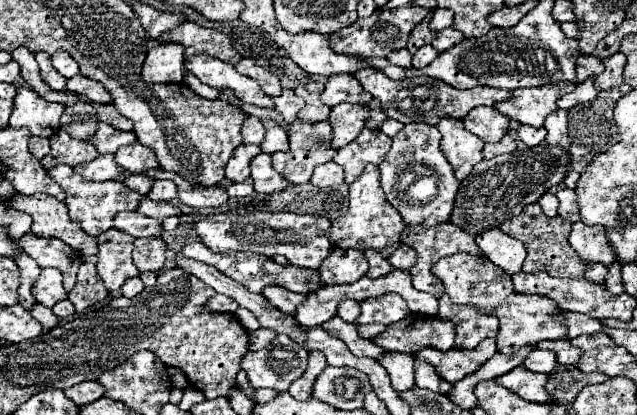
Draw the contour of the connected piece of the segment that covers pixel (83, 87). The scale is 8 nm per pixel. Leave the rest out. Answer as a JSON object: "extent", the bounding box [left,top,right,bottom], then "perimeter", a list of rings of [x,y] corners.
{"extent":[66,75,112,103],"perimeter":[[[76,75],[76,77],[68,79],[66,89],[82,95],[84,99],[88,99],[92,103],[112,103],[112,95],[104,89],[104,85],[94,79],[88,79],[84,75]]]}

